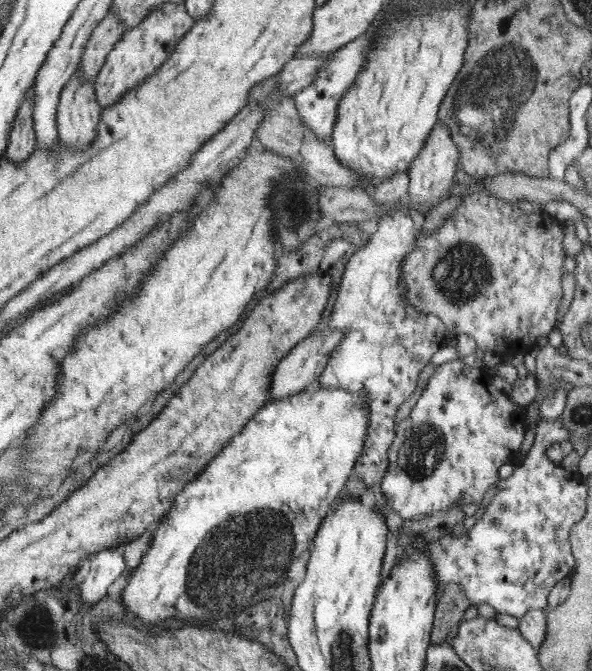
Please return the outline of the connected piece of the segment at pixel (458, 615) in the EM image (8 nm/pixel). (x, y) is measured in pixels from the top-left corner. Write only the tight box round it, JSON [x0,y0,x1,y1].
[432,583,471,645]

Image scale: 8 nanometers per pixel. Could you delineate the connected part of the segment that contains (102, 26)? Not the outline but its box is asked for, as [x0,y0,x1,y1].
[79,10,126,81]

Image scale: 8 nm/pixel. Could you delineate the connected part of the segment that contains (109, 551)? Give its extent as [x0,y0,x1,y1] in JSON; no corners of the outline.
[78,544,128,606]

